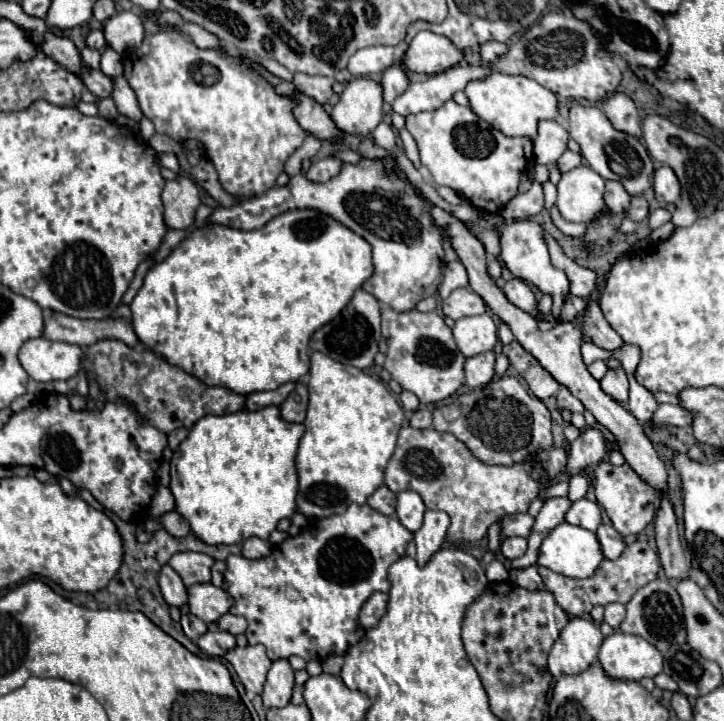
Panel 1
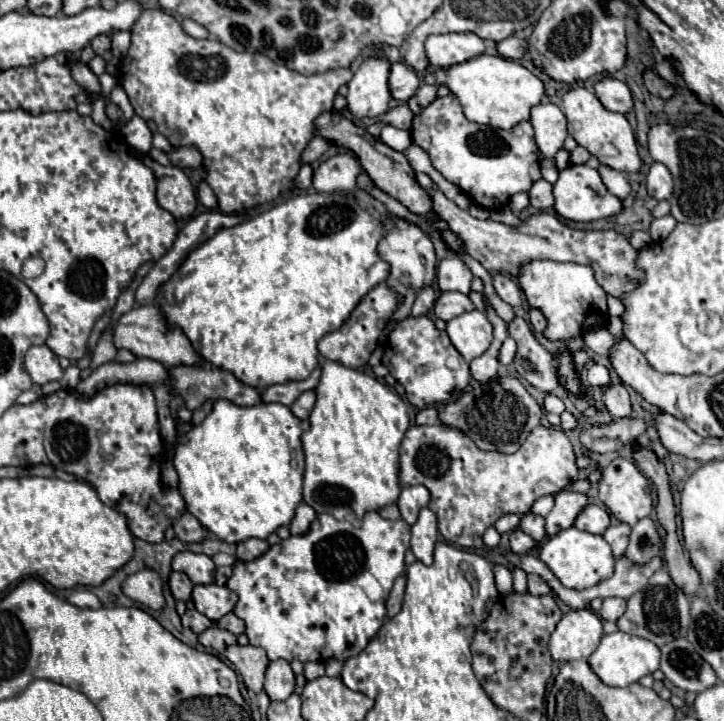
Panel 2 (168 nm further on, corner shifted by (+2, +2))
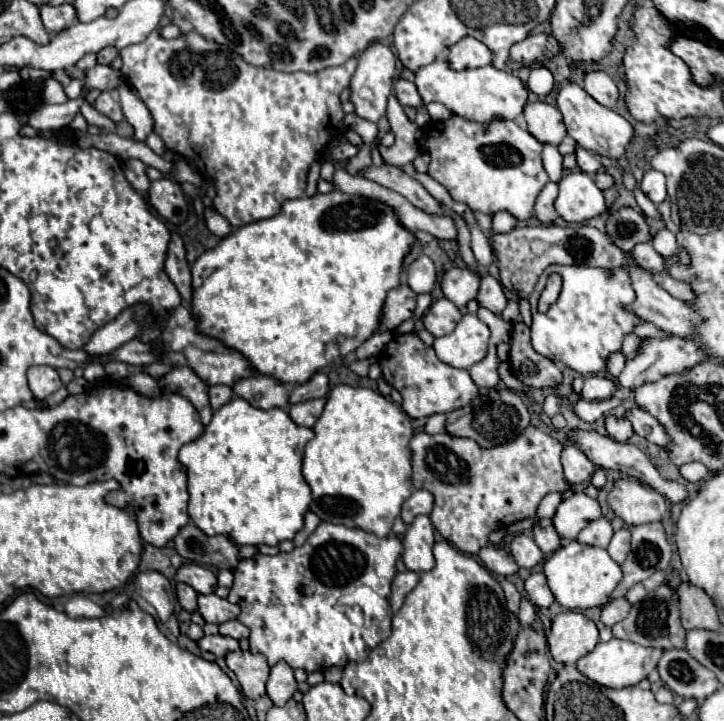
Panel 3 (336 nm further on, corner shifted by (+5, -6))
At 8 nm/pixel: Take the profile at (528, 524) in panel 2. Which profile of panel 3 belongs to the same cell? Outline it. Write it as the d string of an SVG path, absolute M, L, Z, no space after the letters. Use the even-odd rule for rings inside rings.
M535 524L533 526L533 540L535 540L535 544L541 548L541 552L545 556L553 554L561 546L561 538L557 536L557 532L551 526L541 528L539 524Z

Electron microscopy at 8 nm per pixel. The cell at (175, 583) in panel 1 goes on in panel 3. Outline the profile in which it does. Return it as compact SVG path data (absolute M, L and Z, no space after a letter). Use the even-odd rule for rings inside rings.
M177 584L177 598L179 598L179 604L183 606L183 610L187 610L187 612L197 610L197 592L191 586Z

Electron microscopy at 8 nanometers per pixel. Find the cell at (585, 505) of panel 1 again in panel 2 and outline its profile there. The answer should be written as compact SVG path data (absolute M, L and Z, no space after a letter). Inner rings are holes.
M588 504L588 506L580 512L580 516L578 516L578 520L574 522L574 526L576 526L578 530L586 530L586 532L590 532L590 534L604 534L606 528L610 526L610 516L608 516L606 508L600 508L600 506L596 506L596 504Z

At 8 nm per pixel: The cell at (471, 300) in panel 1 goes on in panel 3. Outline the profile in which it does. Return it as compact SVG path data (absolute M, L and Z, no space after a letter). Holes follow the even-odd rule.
M441 298L441 300L437 300L437 302L425 312L423 324L425 324L425 328L427 328L435 338L439 338L439 336L445 336L445 334L453 332L455 324L461 320L461 316L463 316L463 314L459 312L459 308L457 308L451 300Z

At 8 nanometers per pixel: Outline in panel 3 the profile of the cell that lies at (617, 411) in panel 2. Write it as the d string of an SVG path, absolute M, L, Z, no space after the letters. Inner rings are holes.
M607 416L605 418L605 428L607 428L607 434L617 442L627 442L633 434L631 424L627 424L625 418L617 418L617 416Z

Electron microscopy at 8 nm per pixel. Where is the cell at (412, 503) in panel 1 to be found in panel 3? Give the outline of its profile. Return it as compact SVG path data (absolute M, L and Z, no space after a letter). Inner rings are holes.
M415 490L403 504L401 508L401 518L403 522L409 526L415 516L419 514L429 514L433 508L433 496L427 492L427 490Z

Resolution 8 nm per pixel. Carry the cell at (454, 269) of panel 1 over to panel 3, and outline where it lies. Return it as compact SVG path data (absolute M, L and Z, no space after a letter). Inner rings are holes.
M453 266L441 278L441 290L445 298L449 298L455 306L463 308L471 298L477 296L479 290L479 276L469 268Z

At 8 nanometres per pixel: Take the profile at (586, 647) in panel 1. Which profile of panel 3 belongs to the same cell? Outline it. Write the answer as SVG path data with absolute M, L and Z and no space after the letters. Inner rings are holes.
M561 612L555 616L551 632L547 636L549 650L559 664L577 664L599 642L597 626L581 612Z

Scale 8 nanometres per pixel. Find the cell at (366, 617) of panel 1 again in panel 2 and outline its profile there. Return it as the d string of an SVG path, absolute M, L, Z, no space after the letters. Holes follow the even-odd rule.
M400 576L396 578L394 582L394 588L386 600L386 608L388 608L388 618L394 618L400 608L402 608L402 598L404 598L404 588L406 588L406 576Z

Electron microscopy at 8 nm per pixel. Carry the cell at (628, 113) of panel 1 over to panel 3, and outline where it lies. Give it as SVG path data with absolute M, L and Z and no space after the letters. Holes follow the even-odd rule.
M587 72L585 74L585 90L605 108L613 108L619 100L619 90L615 82L605 72Z

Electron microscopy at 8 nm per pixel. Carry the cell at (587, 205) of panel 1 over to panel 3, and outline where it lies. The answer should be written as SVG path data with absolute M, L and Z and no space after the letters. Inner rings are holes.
M569 170L559 182L555 210L567 222L585 222L601 216L607 206L603 192L597 188L595 180L589 174L581 170Z

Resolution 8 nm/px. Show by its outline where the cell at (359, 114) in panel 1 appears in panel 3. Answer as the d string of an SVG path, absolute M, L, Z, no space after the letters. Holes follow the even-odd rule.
M381 42L371 44L361 56L359 56L359 64L357 70L351 78L351 102L355 106L355 114L377 122L381 116L385 116L385 108L387 108L387 98L393 92L393 78L395 78L395 56L393 50Z

